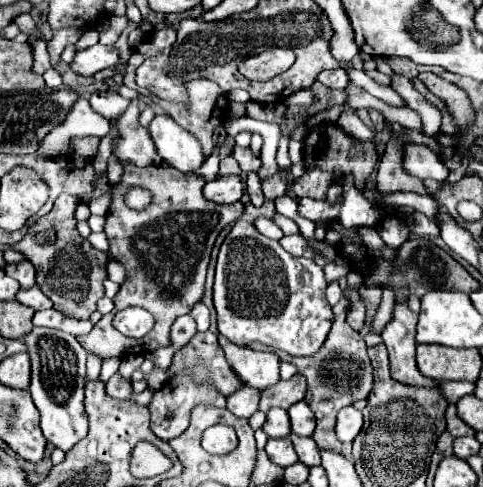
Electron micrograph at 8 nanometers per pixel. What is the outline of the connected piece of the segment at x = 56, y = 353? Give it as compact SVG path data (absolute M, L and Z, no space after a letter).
M33 328L25 336L25 344L31 356L29 392L33 396L37 410L41 412L41 430L47 442L67 452L87 434L87 414L83 406L87 352L81 348L75 336L51 328Z

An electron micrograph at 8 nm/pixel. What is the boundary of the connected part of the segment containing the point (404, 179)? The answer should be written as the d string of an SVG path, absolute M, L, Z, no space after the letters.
M389 140L387 150L379 162L379 176L377 176L377 188L381 192L397 192L397 190L411 190L411 192L419 192L425 196L431 196L431 192L423 186L421 180L409 176L403 166L401 166L401 152L399 146L401 140Z

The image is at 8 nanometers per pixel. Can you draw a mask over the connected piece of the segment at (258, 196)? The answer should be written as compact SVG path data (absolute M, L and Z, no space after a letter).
M249 172L247 174L247 180L245 180L245 190L247 190L247 194L249 194L249 198L251 198L251 204L253 206L263 206L263 192L261 192L261 180L259 180L259 176L257 176L257 172Z

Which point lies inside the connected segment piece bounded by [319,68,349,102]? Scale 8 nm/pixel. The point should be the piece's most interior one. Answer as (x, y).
(335, 78)

